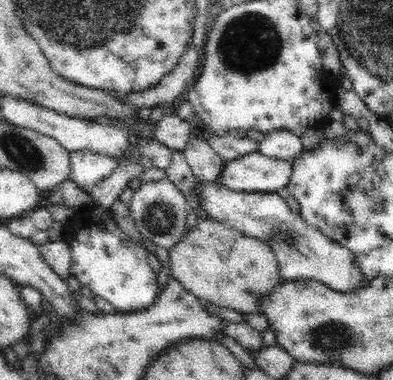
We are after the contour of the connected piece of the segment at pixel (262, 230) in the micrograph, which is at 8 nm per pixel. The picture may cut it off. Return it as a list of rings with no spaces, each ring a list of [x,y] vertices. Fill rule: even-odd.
[[[197,180],[196,194],[199,207],[207,217],[269,245],[277,258],[277,271],[282,279],[314,279],[343,293],[365,287],[370,282],[347,247],[307,224],[300,212],[293,212],[279,193],[235,191],[221,184]]]

